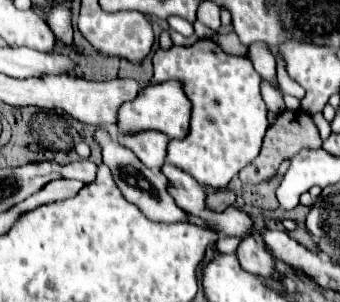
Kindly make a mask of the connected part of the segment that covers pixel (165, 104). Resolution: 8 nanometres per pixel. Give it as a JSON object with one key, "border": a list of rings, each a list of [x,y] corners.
{"border":[[[168,80],[162,84],[154,84],[146,88],[140,96],[136,96],[132,102],[122,104],[118,110],[120,114],[120,128],[124,132],[140,132],[146,128],[156,128],[164,132],[168,138],[186,138],[190,128],[190,114],[192,114],[192,102],[184,92],[184,84],[178,80]]]}

